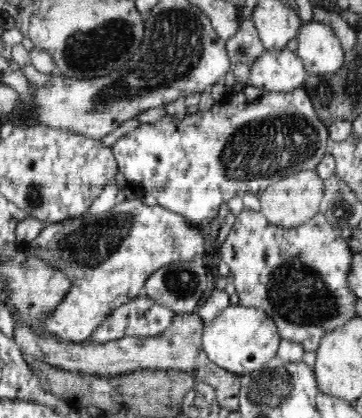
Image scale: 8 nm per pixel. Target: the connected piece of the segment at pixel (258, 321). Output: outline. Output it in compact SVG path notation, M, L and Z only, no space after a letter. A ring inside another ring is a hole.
M228 306L203 328L202 346L210 361L222 369L241 375L260 369L277 355L281 333L274 320L256 307Z

